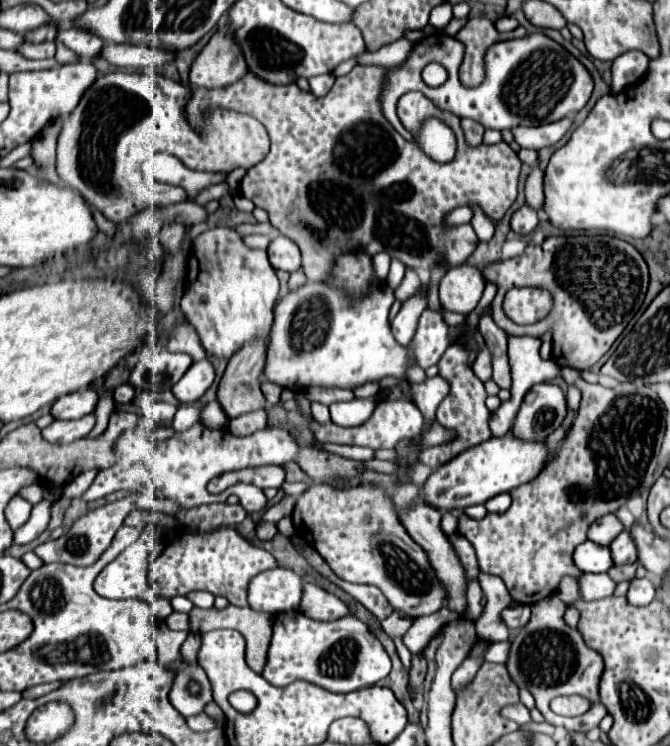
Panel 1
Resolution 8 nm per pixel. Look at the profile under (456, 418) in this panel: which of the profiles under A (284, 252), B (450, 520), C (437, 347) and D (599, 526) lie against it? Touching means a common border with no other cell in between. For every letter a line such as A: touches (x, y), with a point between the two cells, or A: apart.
A: apart
B: apart
C: touches (443, 354)
D: apart

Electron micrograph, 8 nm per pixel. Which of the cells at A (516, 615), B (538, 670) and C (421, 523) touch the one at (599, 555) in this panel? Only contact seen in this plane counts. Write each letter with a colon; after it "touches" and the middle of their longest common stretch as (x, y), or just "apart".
A: apart
B: apart
C: apart

